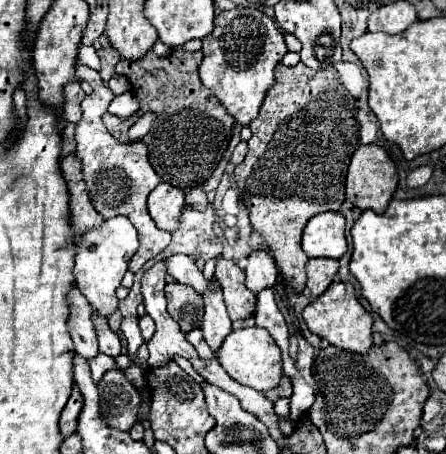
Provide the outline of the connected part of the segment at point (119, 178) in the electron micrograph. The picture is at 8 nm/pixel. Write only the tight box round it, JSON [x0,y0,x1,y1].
[75,67,171,273]

